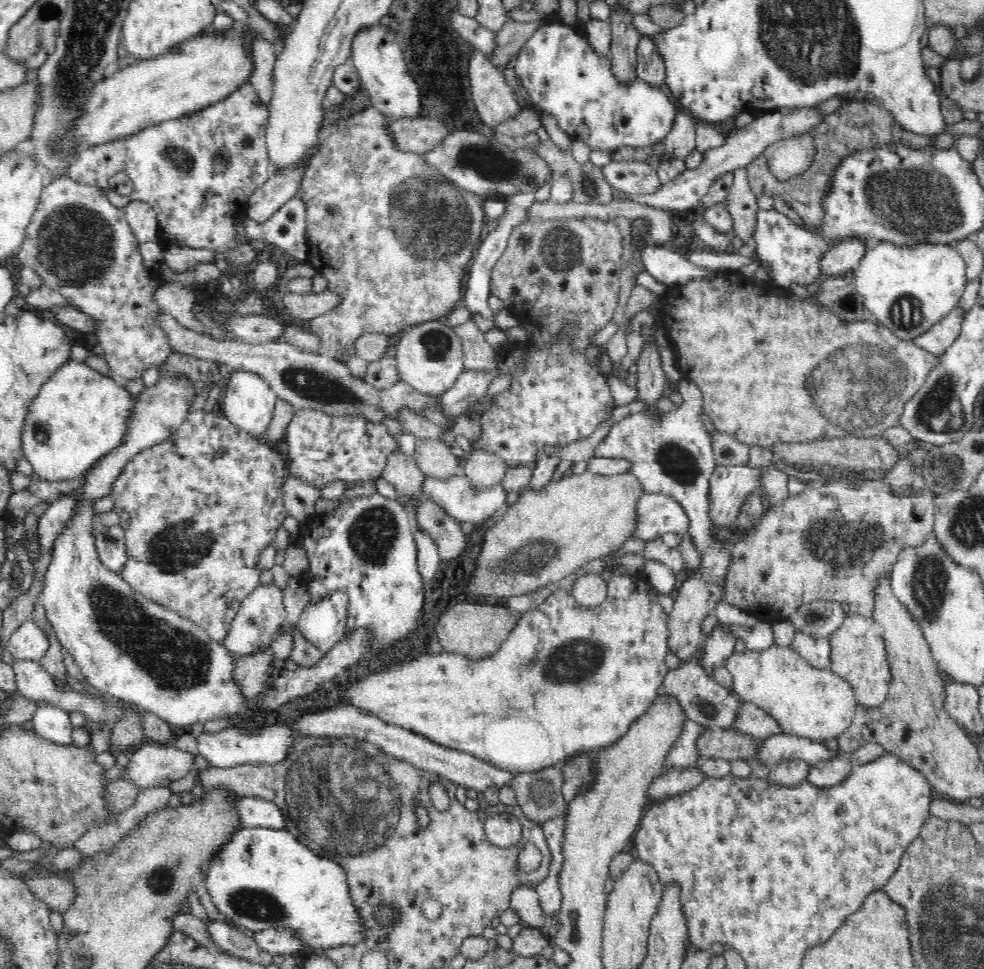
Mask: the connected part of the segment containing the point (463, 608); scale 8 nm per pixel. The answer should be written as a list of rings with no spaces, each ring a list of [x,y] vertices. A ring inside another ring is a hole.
[[[458,604],[442,613],[435,626],[435,632],[445,651],[471,653],[478,658],[486,658],[499,650],[516,621],[517,615],[504,605]]]

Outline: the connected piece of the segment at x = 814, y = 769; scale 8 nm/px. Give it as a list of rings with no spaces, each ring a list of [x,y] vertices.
[[[822,757],[811,765],[807,780],[817,787],[835,787],[850,776],[852,768],[852,759]]]

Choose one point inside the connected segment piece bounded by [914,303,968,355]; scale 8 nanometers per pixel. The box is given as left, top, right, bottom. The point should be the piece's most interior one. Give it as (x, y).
(942, 335)

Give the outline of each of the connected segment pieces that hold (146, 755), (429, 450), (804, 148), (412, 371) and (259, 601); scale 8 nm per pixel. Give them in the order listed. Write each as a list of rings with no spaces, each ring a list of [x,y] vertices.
[[[171,745],[140,746],[128,756],[128,762],[120,770],[119,780],[131,784],[138,791],[154,786],[163,787],[184,777],[193,763],[192,754]]]
[[[418,439],[415,450],[416,465],[428,479],[450,479],[460,475],[458,456],[441,439]]]
[[[807,133],[768,143],[762,153],[771,175],[778,181],[783,181],[804,172],[811,163],[812,143]]]
[[[443,319],[407,327],[402,331],[397,345],[396,367],[399,382],[409,386],[417,394],[437,397],[448,390],[458,376],[464,372],[462,355],[459,336],[450,330],[449,325]]]
[[[276,581],[261,584],[254,587],[254,591],[241,603],[240,609],[231,624],[228,636],[223,640],[236,655],[259,649],[271,642],[271,634],[280,623],[285,623],[285,611],[283,606],[283,589],[276,584]]]

